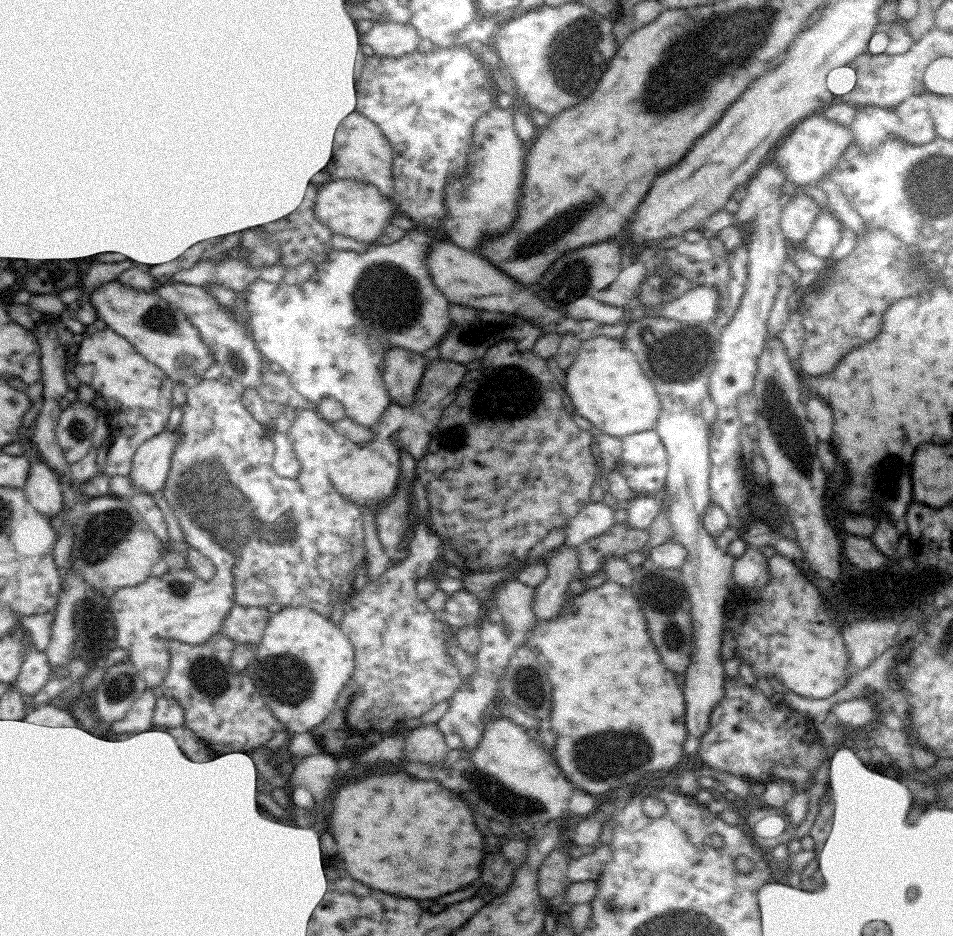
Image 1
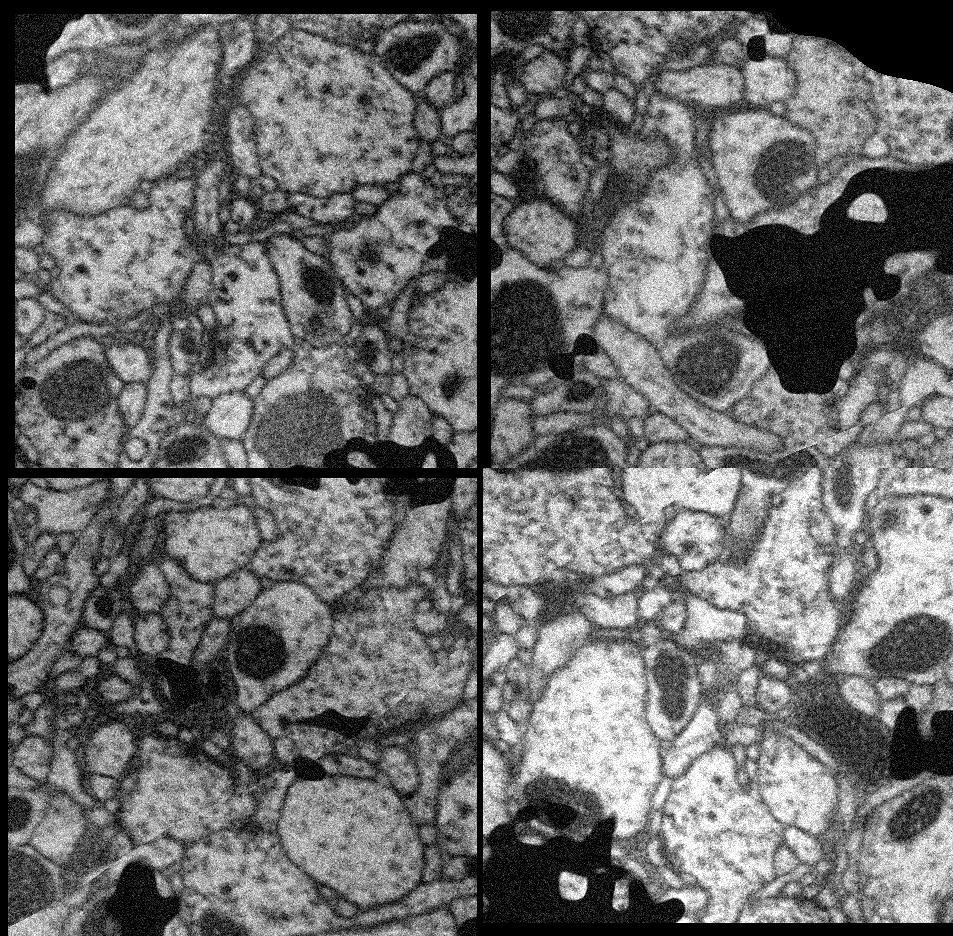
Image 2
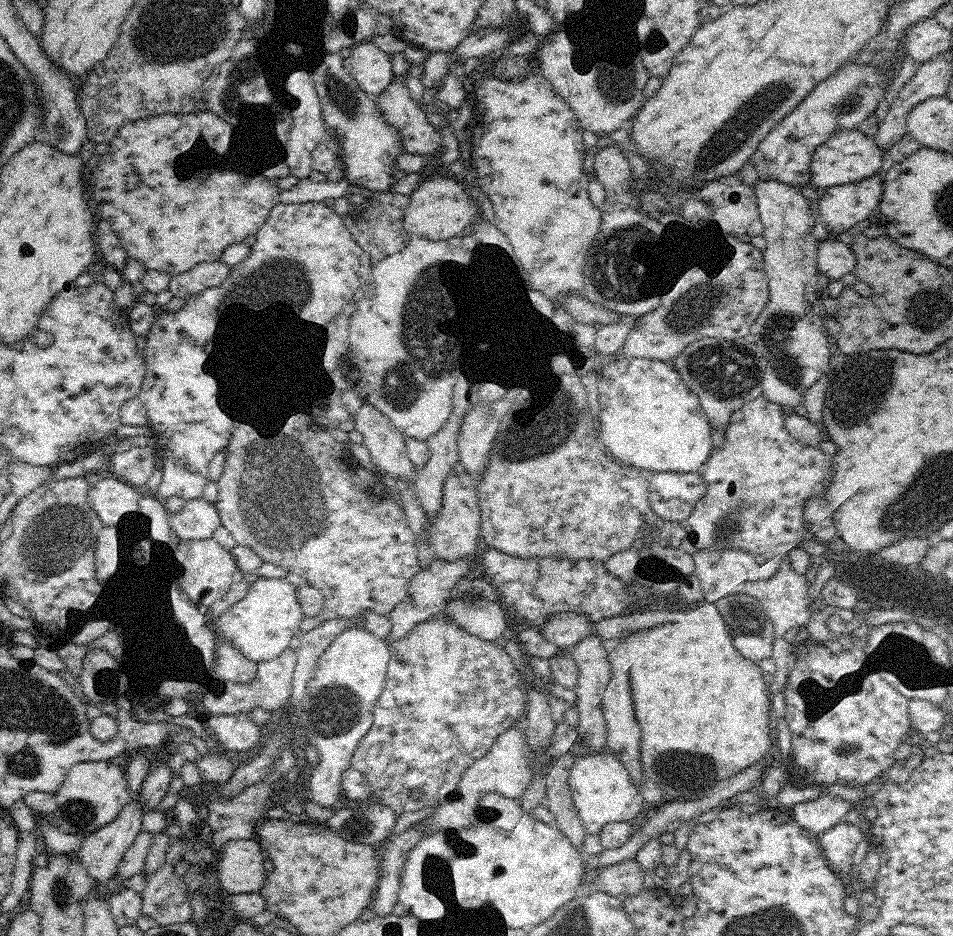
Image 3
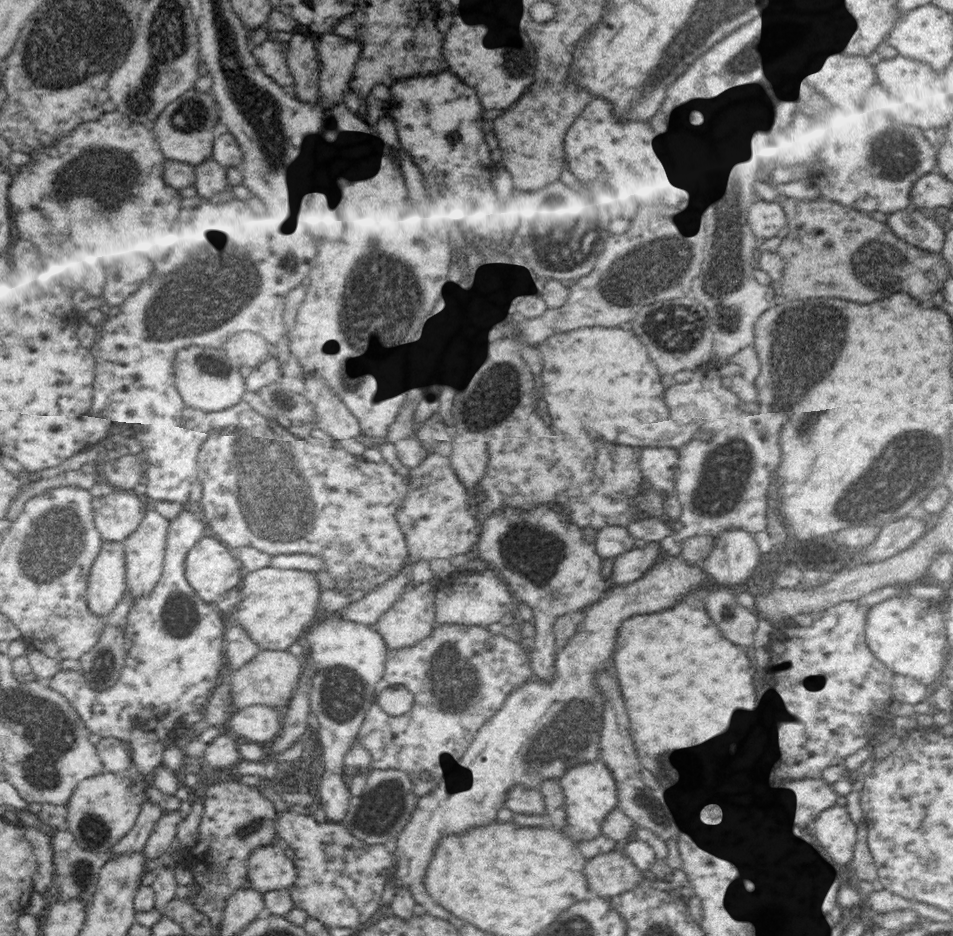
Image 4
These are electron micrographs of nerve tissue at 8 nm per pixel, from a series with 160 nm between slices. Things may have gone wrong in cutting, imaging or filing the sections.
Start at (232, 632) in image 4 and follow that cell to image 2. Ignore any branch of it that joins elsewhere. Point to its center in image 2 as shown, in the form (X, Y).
(189, 610)

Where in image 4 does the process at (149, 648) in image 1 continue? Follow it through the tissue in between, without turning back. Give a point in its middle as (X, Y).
(269, 680)

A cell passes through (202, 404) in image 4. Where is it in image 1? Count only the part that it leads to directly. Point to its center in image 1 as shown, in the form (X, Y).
(160, 333)

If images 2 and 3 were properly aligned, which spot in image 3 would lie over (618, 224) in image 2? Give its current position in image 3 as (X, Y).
(495, 183)

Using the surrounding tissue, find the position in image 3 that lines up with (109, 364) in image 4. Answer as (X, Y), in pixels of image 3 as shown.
(162, 359)

